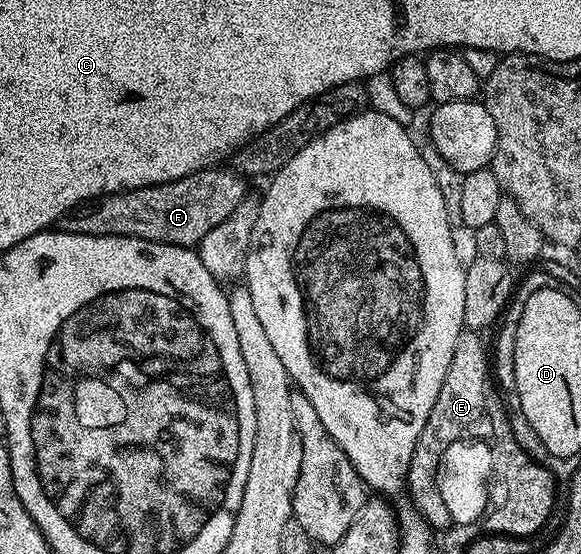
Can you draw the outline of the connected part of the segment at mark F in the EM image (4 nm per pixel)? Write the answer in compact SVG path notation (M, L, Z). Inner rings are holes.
M213 167L186 175L177 181L125 189L99 199L81 203L60 218L58 225L65 233L95 237L137 237L163 245L199 246L206 231L230 217L246 196L245 178L228 167Z

